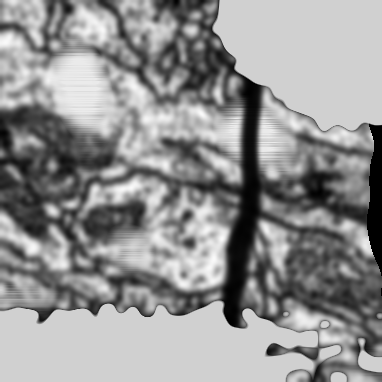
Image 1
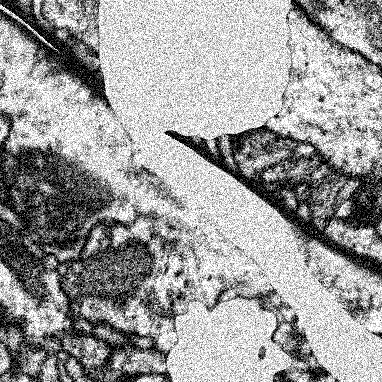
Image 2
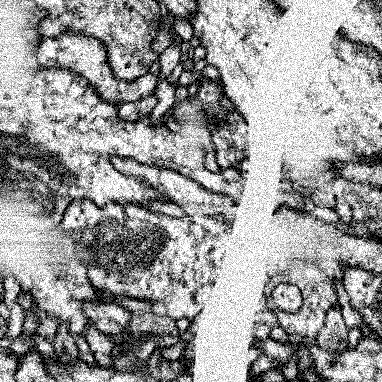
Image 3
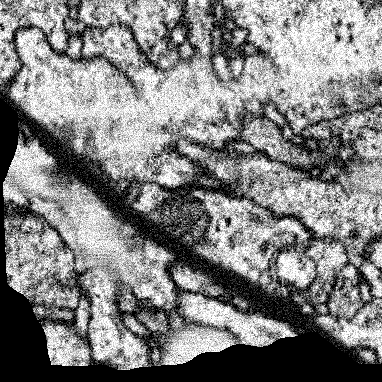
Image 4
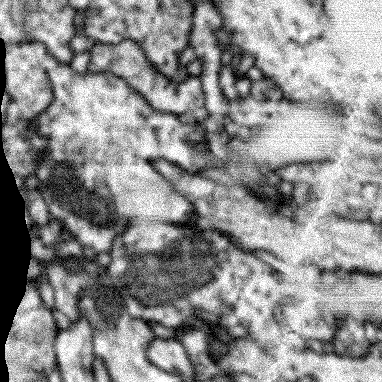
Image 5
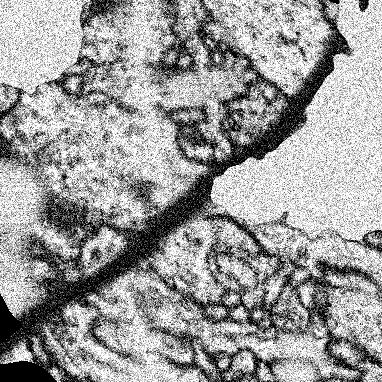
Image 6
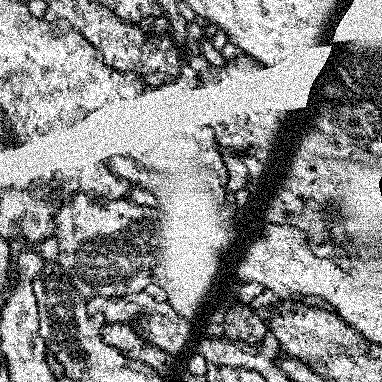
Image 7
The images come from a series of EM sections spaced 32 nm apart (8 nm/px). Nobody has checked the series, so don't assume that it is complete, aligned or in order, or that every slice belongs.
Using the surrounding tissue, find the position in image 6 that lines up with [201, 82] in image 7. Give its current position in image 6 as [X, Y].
[226, 111]

